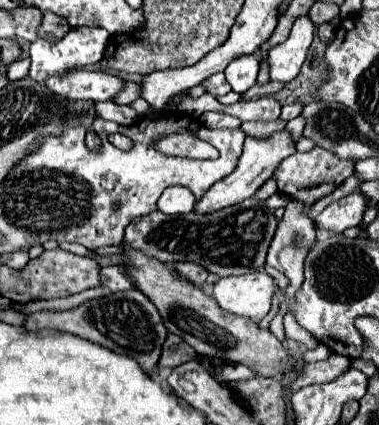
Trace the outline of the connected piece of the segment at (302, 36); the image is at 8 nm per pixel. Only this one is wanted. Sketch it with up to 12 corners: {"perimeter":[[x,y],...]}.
{"perimeter":[[297,18],[289,38],[268,51],[271,81],[299,74],[313,22]]}

